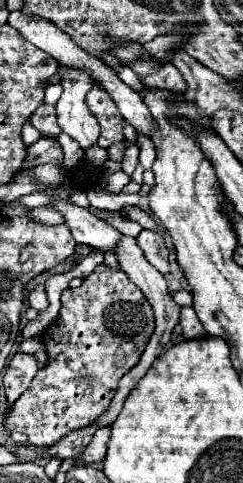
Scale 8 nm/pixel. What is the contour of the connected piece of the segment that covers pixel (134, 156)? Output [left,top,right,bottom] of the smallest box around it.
[122,141,138,175]

